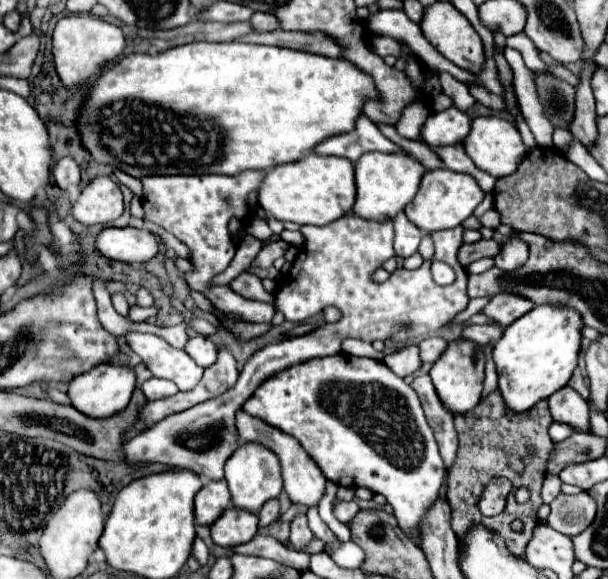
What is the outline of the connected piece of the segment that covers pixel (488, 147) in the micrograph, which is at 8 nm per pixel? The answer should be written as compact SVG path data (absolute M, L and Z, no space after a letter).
M475 117L463 145L467 155L473 159L473 163L497 179L511 175L523 161L523 155L527 153L517 127L501 117Z

